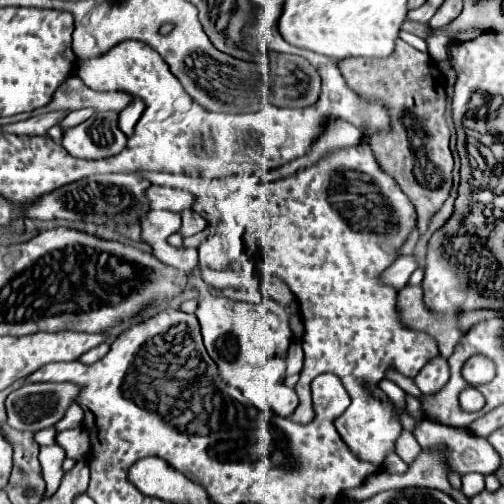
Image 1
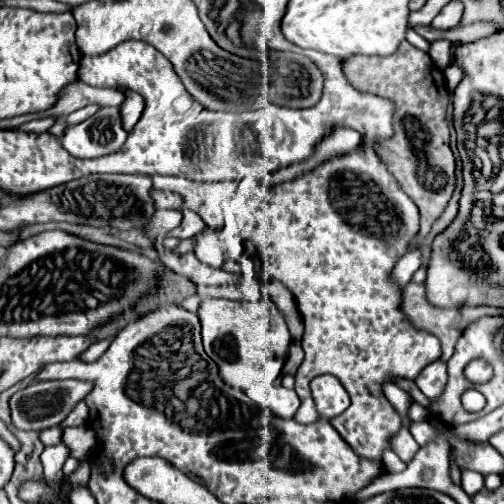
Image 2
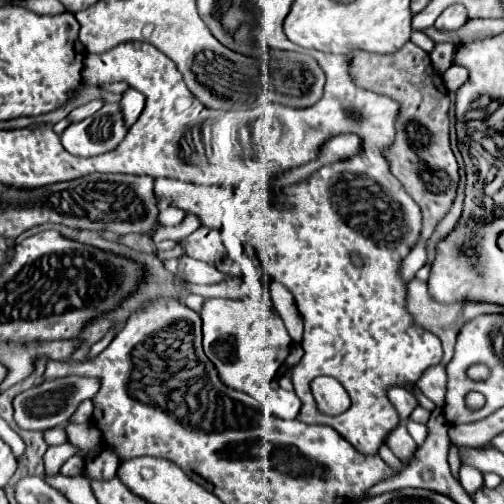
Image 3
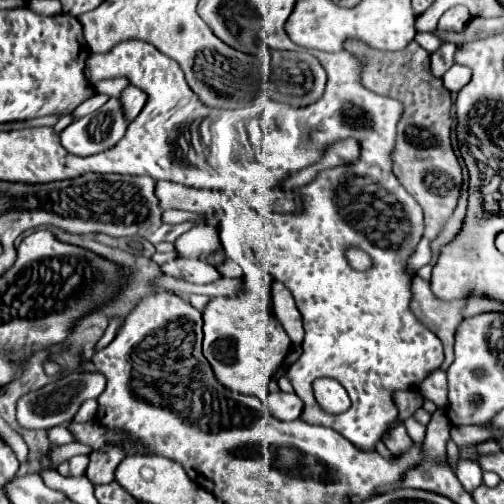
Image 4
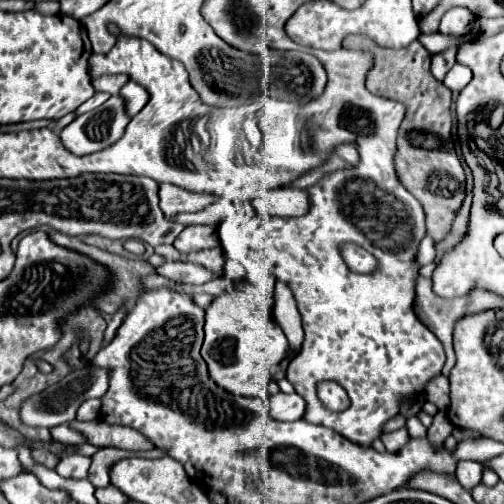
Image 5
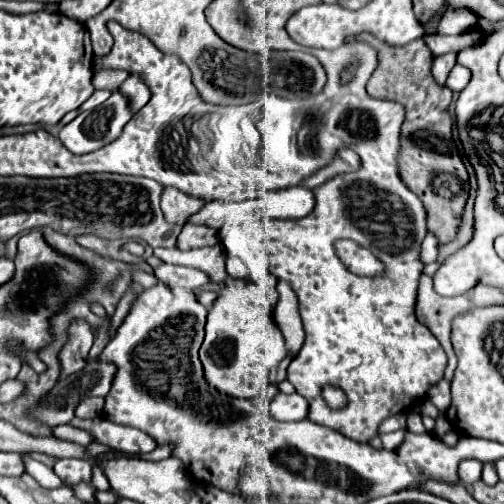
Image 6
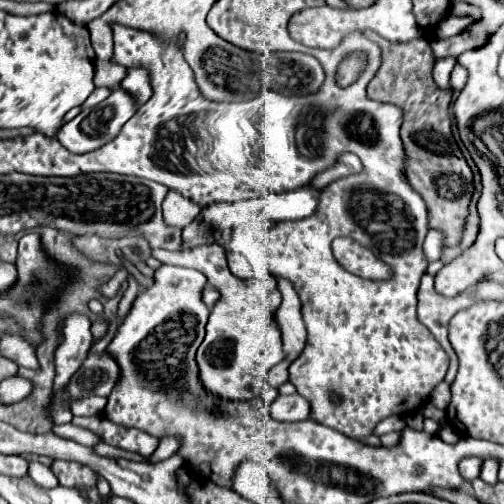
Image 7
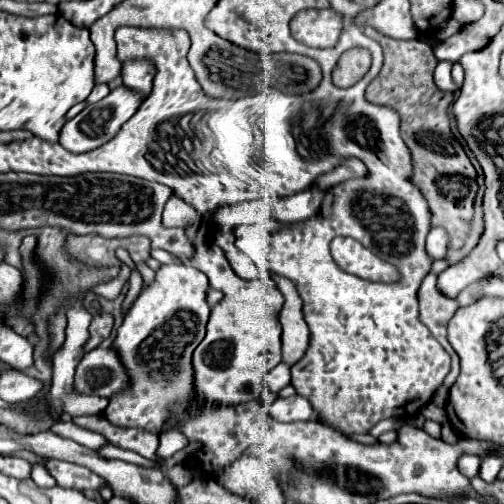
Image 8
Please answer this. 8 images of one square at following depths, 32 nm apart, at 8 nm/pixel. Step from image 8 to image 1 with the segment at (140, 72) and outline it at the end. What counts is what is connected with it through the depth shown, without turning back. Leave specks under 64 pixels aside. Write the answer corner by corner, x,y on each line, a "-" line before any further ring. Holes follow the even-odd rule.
134,98
134,102
126,110
120,112
118,128
124,132
126,138
130,138
134,134
134,126
136,126
138,118
142,116
142,112
144,112
144,102
140,98

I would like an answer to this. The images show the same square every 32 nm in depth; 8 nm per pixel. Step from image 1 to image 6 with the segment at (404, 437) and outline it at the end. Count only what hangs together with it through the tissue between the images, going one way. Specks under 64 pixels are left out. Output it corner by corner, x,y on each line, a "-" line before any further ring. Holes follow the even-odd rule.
396,430
396,432
390,432
390,434
382,434
382,444
384,444
386,450
396,450
402,442
404,442
402,430

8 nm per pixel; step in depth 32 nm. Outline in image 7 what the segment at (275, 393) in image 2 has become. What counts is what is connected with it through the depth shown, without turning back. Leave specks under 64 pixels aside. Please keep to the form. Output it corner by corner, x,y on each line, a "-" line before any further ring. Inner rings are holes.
280,394
270,404
270,412
272,412
274,420
284,420
284,422
306,420
310,416
310,404
300,394
292,394
292,396
282,396

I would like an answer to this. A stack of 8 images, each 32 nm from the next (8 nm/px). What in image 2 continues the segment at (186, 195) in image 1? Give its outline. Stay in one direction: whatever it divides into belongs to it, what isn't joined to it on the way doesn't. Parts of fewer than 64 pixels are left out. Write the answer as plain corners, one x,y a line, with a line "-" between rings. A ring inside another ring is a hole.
156,190
156,192
150,192
150,196
152,196
152,200
154,200
154,208
156,210
166,210
166,208
180,208
180,204
182,204
182,200
180,200
180,196
176,196
176,194
170,194
170,192
164,192
164,190

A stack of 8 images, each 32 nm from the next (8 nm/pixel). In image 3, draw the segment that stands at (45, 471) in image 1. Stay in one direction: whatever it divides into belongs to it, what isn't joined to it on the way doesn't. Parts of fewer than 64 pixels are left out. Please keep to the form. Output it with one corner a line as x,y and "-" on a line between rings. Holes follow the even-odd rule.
60,444
60,446
48,446
44,452
44,468
48,476
60,474
60,466
64,460
68,460
72,454
76,454
76,448
70,448
70,444

